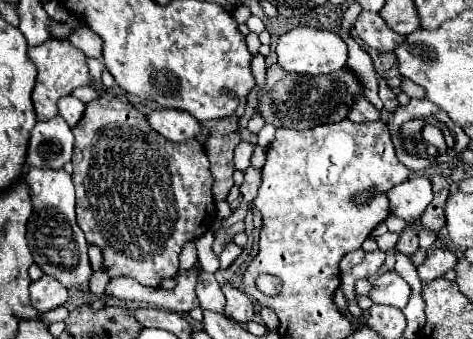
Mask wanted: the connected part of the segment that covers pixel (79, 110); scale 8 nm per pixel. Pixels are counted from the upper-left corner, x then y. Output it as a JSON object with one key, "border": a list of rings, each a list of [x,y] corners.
{"border":[[[67,95],[59,101],[59,115],[67,121],[69,127],[75,127],[79,123],[79,119],[83,117],[85,111],[85,103],[73,95]]]}

